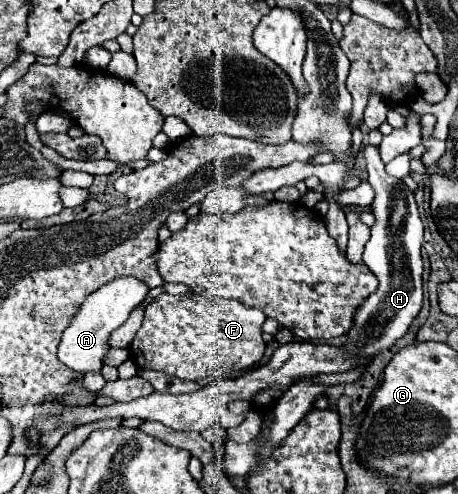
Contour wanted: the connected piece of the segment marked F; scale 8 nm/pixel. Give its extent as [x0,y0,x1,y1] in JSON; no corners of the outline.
[128,295,266,387]

